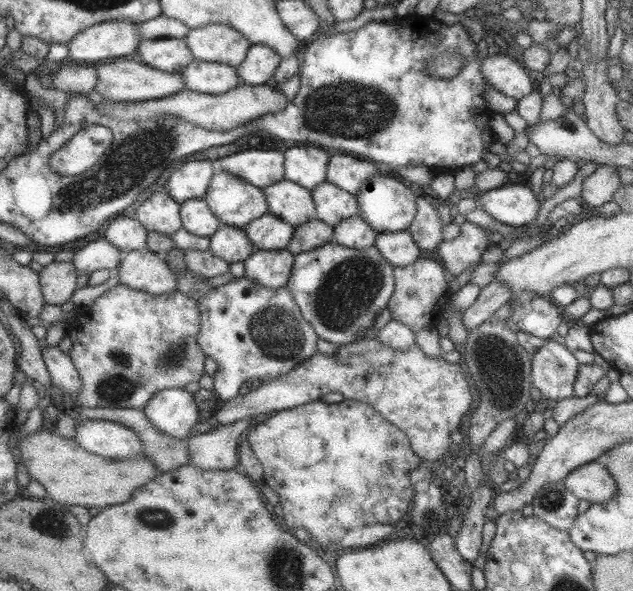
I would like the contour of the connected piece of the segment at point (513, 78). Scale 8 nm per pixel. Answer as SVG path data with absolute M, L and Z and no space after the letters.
M497 53L495 55L485 57L480 66L480 73L487 84L504 96L510 96L516 100L530 94L532 86L527 74L528 70L508 56Z

